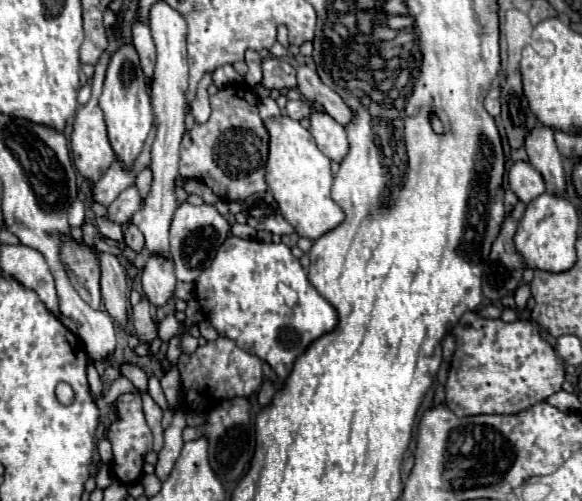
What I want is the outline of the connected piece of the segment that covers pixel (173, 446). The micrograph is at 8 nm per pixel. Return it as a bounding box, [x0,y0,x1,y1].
[155,410,187,481]

